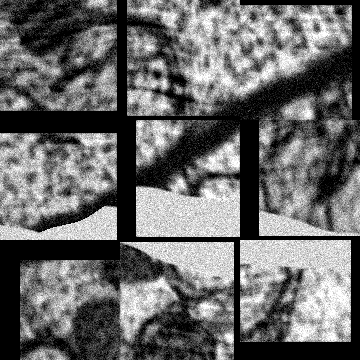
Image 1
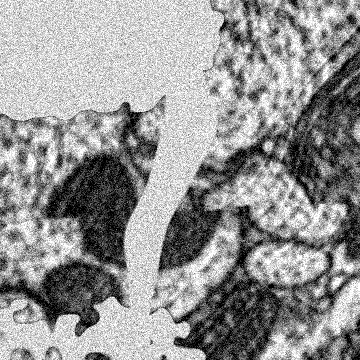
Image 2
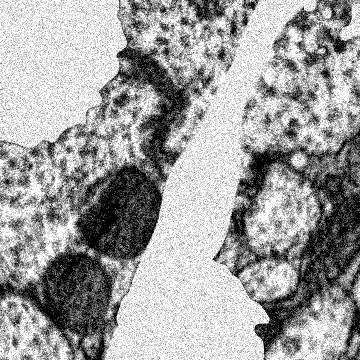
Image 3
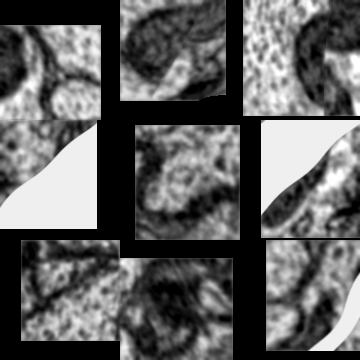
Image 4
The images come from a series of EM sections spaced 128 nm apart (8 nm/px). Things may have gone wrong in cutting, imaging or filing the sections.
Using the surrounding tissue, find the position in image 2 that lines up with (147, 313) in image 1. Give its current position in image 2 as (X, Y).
(193, 297)

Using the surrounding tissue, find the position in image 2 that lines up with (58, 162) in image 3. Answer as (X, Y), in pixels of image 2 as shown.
(15, 154)

